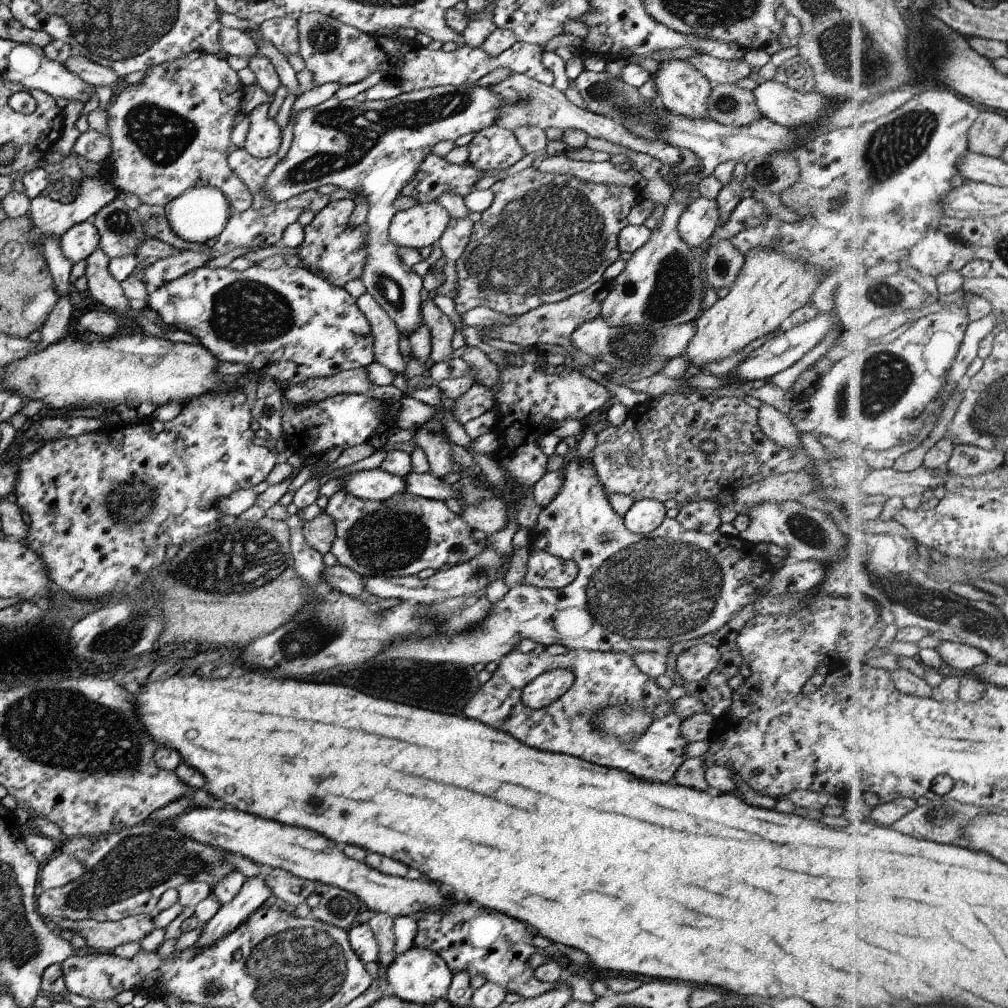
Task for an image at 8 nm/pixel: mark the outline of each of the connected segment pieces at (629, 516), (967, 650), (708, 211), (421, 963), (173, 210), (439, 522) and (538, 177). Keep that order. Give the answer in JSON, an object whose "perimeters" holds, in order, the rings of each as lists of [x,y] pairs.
{"perimeters":[[[[654,499],[634,501],[631,508],[622,517],[622,525],[629,533],[648,534],[666,517],[666,510],[661,502]]],[[[943,641],[936,650],[953,673],[973,672],[977,666],[990,660],[983,650],[965,643]]],[[[699,195],[679,216],[677,233],[687,246],[704,248],[706,243],[714,238],[719,221],[715,202]]],[[[411,945],[405,952],[396,956],[385,972],[385,982],[390,996],[399,1000],[428,1005],[438,998],[444,998],[452,972],[443,959],[432,950]]],[[[209,186],[187,188],[164,207],[164,212],[169,229],[175,236],[185,242],[198,244],[205,244],[211,238],[217,238],[232,213],[231,204],[227,202],[225,194]]],[[[343,490],[335,492],[324,510],[334,524],[335,537],[329,553],[336,564],[345,566],[363,578],[380,576],[385,578],[409,577],[423,569],[437,571],[441,566],[455,566],[477,556],[484,548],[475,538],[473,531],[457,515],[452,505],[425,496],[413,494],[394,494],[381,502],[355,498]]],[[[525,168],[512,176],[505,176],[503,180],[497,180],[488,189],[493,192],[493,202],[487,210],[481,212],[481,216],[477,222],[473,223],[469,242],[463,250],[463,254],[457,258],[455,262],[455,272],[457,272],[457,280],[455,280],[455,296],[453,296],[453,304],[455,311],[461,315],[474,307],[487,307],[489,310],[501,312],[501,314],[521,315],[542,306],[546,303],[557,303],[565,298],[569,298],[573,294],[585,290],[601,280],[601,275],[605,269],[617,260],[620,252],[617,250],[617,234],[627,225],[627,212],[637,203],[638,190],[627,188],[627,186],[603,186],[603,184],[595,184],[584,182],[579,178],[573,178],[569,174],[549,174],[549,172],[539,172],[537,168]]]]}

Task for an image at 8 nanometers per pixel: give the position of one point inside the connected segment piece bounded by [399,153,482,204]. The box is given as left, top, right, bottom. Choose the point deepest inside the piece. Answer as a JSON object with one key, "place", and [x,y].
{"place":[435,175]}

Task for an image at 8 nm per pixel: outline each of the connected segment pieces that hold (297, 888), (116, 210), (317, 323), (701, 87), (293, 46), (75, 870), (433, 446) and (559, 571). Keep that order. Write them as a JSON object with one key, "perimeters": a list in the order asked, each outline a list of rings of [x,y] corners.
{"perimeters":[[[[279,868],[267,869],[263,882],[277,901],[288,902],[294,907],[304,902],[317,886],[315,882],[298,878]]],[[[119,197],[105,204],[90,220],[98,233],[98,248],[109,259],[125,254],[135,257],[135,248],[149,238],[143,234],[135,210],[127,208]]],[[[254,264],[243,272],[237,272],[228,267],[207,268],[207,266],[201,266],[179,276],[173,282],[161,284],[153,293],[146,294],[145,301],[151,310],[155,310],[159,314],[164,326],[171,326],[177,331],[183,331],[193,336],[193,338],[197,338],[199,340],[198,344],[205,347],[208,353],[217,361],[248,364],[249,370],[251,370],[250,373],[253,372],[257,378],[273,378],[273,381],[281,387],[281,390],[287,384],[301,384],[301,382],[307,382],[307,378],[327,378],[342,371],[363,368],[363,366],[368,366],[374,361],[374,335],[371,334],[365,316],[357,308],[356,299],[349,296],[343,288],[331,286],[325,278],[319,278],[317,274],[311,274],[300,265],[293,268],[285,265],[276,269],[265,269]]],[[[665,60],[659,62],[655,74],[650,76],[649,81],[654,86],[654,92],[657,92],[657,100],[660,106],[675,116],[683,116],[683,118],[709,118],[707,112],[707,96],[711,92],[713,84],[709,83],[691,64],[687,64],[685,60]]],[[[273,18],[261,22],[257,26],[261,34],[261,42],[269,42],[277,52],[285,58],[299,54],[299,38],[297,38],[297,22],[289,18]]],[[[60,851],[53,855],[38,871],[39,886],[43,890],[59,888],[83,875],[86,866],[77,858]]],[[[419,427],[412,438],[416,446],[425,453],[429,473],[436,478],[441,478],[451,471],[454,461],[449,443],[443,436],[439,434],[435,436],[433,432],[427,432],[425,428]]],[[[529,550],[526,572],[522,584],[536,588],[561,589],[569,585],[577,576],[577,564],[543,552]]]]}

